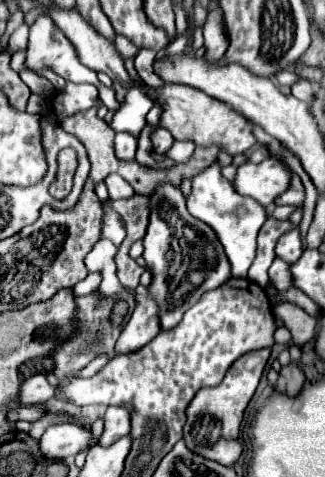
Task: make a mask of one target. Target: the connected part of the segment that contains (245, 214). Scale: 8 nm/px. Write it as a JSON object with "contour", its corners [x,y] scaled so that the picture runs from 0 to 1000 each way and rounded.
{"contour":[[[658,340],[622,365],[591,373],[591,407],[578,415],[578,440],[597,457],[634,465],[683,507],[695,537],[714,553],[714,579],[757,583],[757,570],[788,532],[788,495],[818,465],[818,436],[788,419],[726,407],[714,382],[677,365],[677,348]]]}

